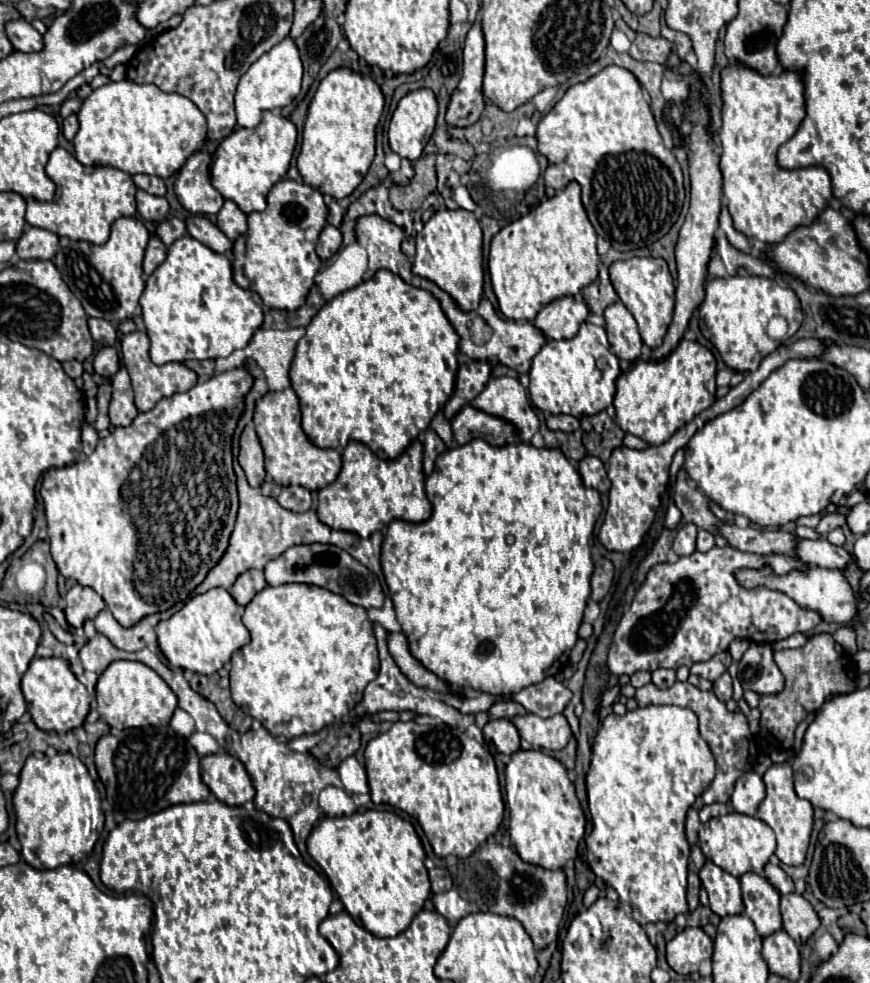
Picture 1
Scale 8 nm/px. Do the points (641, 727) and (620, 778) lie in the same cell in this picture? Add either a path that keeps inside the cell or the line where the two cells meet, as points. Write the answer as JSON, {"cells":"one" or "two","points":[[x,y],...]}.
{"cells":"one","points":[[619,748]]}

